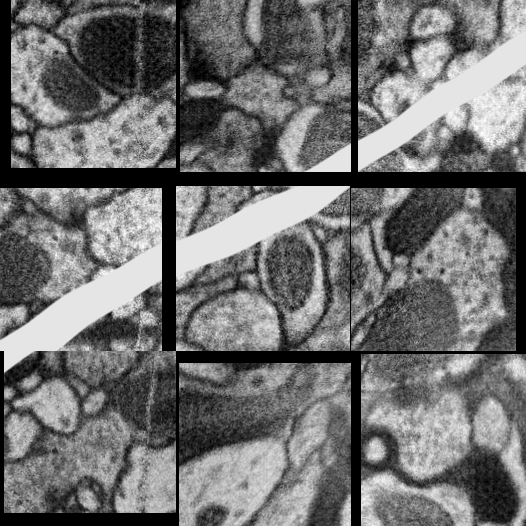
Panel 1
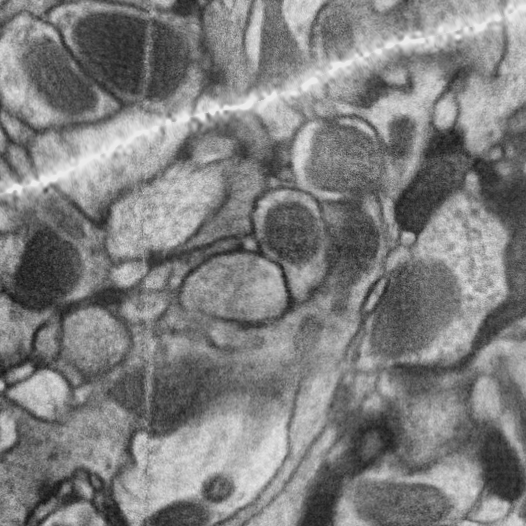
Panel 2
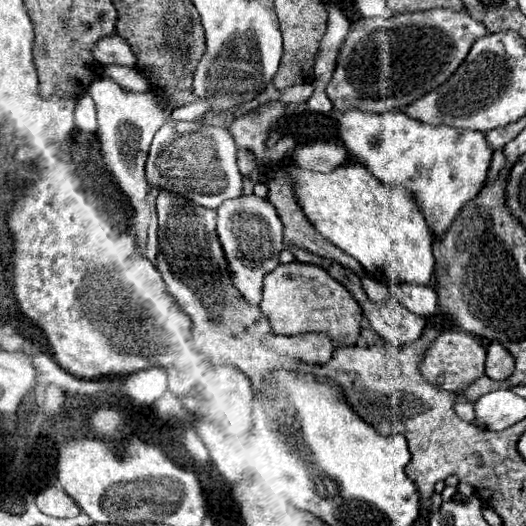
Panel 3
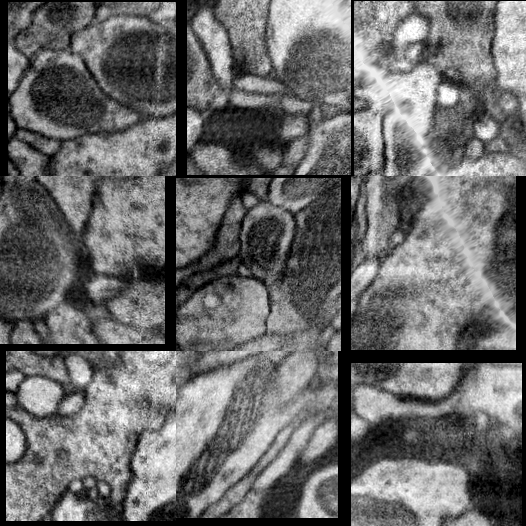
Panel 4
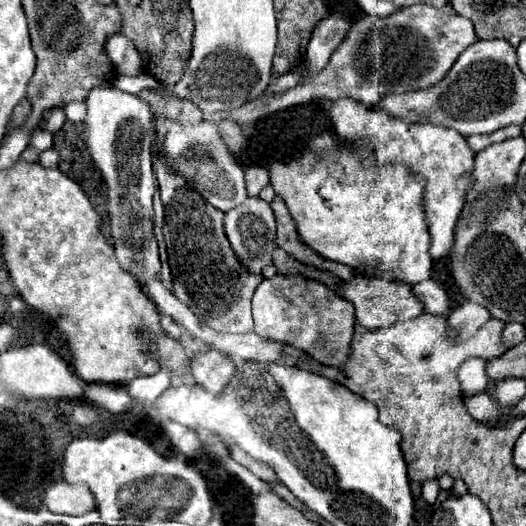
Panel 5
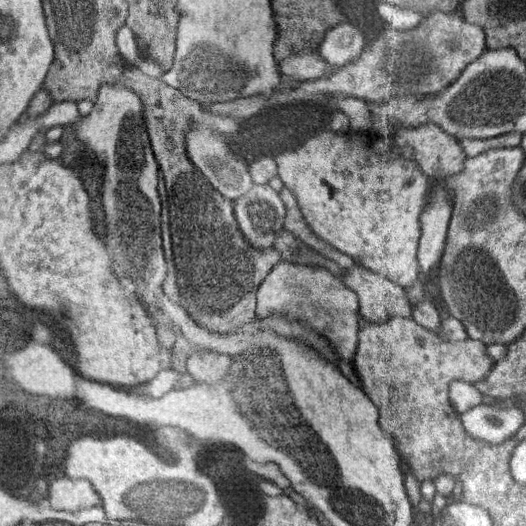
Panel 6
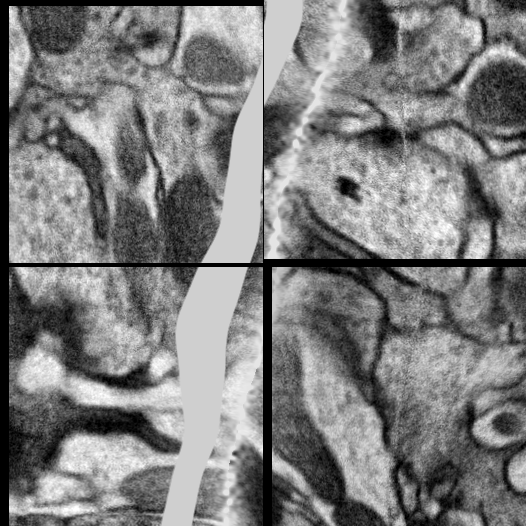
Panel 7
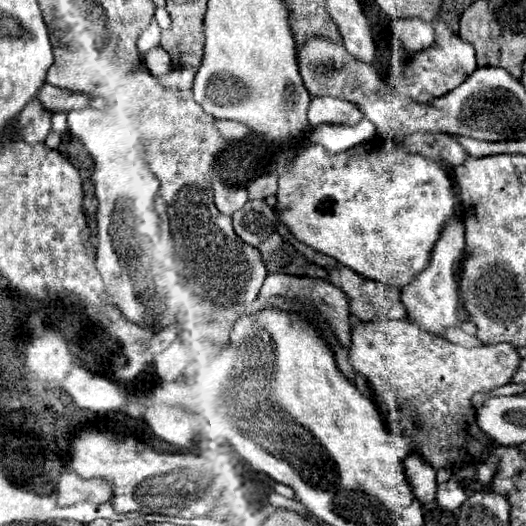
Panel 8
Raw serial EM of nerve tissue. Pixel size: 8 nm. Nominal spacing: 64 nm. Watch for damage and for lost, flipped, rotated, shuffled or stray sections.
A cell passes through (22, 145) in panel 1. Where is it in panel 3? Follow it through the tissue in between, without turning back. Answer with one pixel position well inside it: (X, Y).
(496, 163)

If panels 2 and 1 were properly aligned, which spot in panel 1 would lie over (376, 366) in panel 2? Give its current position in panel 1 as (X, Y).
(379, 387)

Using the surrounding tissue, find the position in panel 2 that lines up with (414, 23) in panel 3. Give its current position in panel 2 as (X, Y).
(118, 14)

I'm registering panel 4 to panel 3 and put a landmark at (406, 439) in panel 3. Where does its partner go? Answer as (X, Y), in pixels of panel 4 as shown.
(135, 438)

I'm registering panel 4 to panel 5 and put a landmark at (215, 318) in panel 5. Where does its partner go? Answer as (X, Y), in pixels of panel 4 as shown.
(303, 312)

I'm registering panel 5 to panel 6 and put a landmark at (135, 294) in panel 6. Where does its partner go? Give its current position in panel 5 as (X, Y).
(140, 294)

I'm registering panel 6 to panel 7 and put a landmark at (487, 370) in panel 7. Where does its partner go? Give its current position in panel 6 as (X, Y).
(455, 366)

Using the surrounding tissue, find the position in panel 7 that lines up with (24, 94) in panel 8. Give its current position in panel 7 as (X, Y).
(16, 94)

